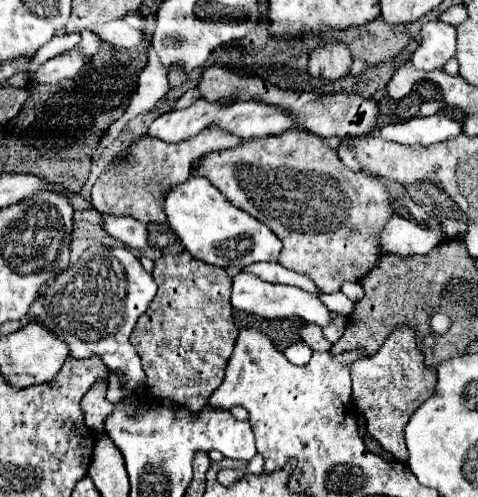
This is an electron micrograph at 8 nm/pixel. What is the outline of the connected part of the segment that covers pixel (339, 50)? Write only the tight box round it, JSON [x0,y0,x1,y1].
[308,40,352,80]

